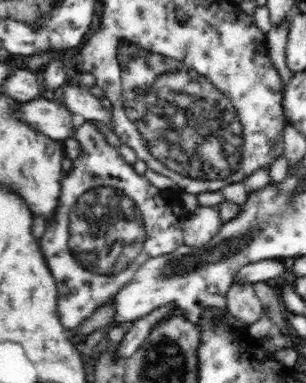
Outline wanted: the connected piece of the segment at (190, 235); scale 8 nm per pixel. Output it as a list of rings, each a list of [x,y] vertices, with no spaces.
[[[199,206],[184,221],[184,244],[201,249],[221,229],[221,216],[217,206]]]

